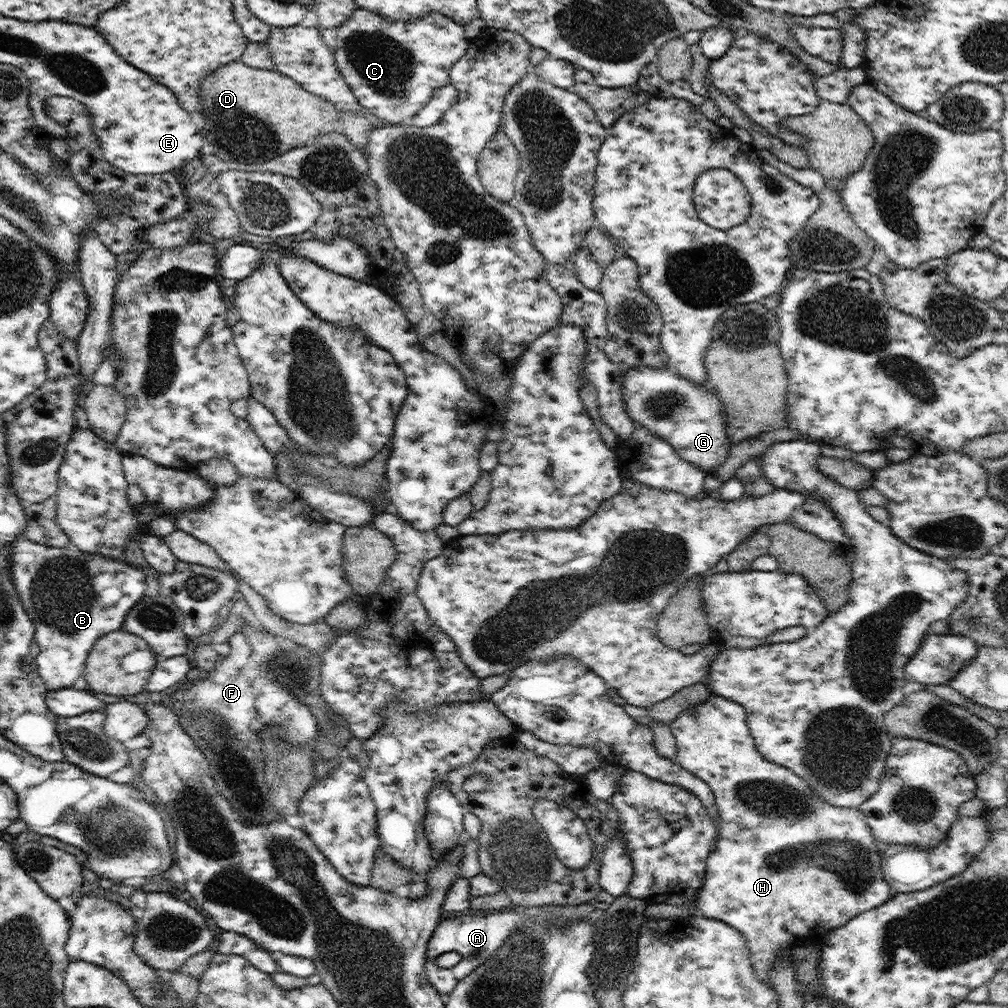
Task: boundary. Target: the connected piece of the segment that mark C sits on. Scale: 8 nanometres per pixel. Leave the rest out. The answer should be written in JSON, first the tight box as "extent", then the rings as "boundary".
{"extent":[335,7,472,126],"boundary":[[[356,7],[356,10],[337,28],[336,36],[336,54],[335,65],[343,76],[343,79],[348,84],[348,87],[352,90],[353,95],[358,99],[360,106],[363,106],[368,112],[371,112],[374,116],[377,116],[384,122],[389,122],[392,126],[405,124],[409,122],[413,116],[423,107],[430,102],[435,89],[451,83],[450,71],[452,66],[455,65],[457,60],[460,60],[467,51],[468,45],[472,42],[465,35],[465,28],[462,24],[454,22],[451,18],[444,16],[440,13],[430,13],[422,18],[414,18],[413,20],[394,20],[386,18],[381,14],[376,14],[371,10],[365,8]]]}

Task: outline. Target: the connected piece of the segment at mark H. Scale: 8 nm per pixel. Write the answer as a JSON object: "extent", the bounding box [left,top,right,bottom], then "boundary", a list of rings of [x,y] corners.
{"extent":[669,690,894,988],"boundary":[[[711,690],[711,694],[706,701],[694,705],[692,709],[679,714],[679,718],[669,724],[670,730],[676,739],[676,754],[674,762],[682,766],[688,773],[694,774],[700,778],[712,790],[712,796],[716,800],[716,809],[719,812],[719,822],[717,823],[716,847],[712,847],[708,855],[705,868],[705,879],[700,887],[698,895],[698,912],[706,918],[716,919],[739,930],[745,936],[745,942],[750,949],[750,958],[753,962],[753,968],[757,977],[768,983],[772,988],[769,972],[775,965],[776,961],[793,962],[793,950],[796,947],[812,944],[821,946],[823,938],[827,936],[831,930],[839,929],[844,926],[848,920],[856,917],[858,914],[868,910],[876,909],[876,907],[888,902],[894,893],[891,886],[885,881],[881,867],[882,847],[872,835],[870,826],[866,822],[864,815],[860,813],[859,808],[842,809],[826,803],[820,795],[814,793],[812,787],[808,786],[804,779],[792,773],[785,767],[776,765],[764,758],[758,748],[756,748],[755,740],[751,735],[750,729],[746,724],[746,711],[741,704],[732,702],[732,699],[724,698]]]}

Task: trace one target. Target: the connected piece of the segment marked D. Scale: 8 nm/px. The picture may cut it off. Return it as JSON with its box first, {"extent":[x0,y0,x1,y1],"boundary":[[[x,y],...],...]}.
{"extent":[198,59,341,163],"boundary":[[[240,59],[234,62],[230,62],[228,64],[222,65],[218,67],[215,71],[211,71],[211,73],[201,82],[200,91],[198,91],[199,99],[201,100],[201,105],[203,106],[202,116],[206,116],[205,120],[208,122],[204,122],[206,126],[202,128],[202,134],[204,140],[210,142],[210,144],[214,144],[214,148],[216,150],[215,155],[219,156],[224,160],[232,160],[236,162],[252,162],[252,163],[264,163],[272,160],[272,158],[276,158],[276,156],[280,156],[280,154],[286,154],[288,150],[292,150],[294,148],[302,148],[303,146],[310,146],[314,144],[319,137],[323,134],[330,133],[335,130],[334,124],[338,122],[341,118],[339,110],[332,106],[330,101],[327,101],[325,98],[317,97],[314,94],[308,93],[300,84],[296,84],[296,81],[286,74],[282,74],[281,72],[276,71],[275,69],[261,69],[254,68],[252,66],[248,66],[244,64]]]}

